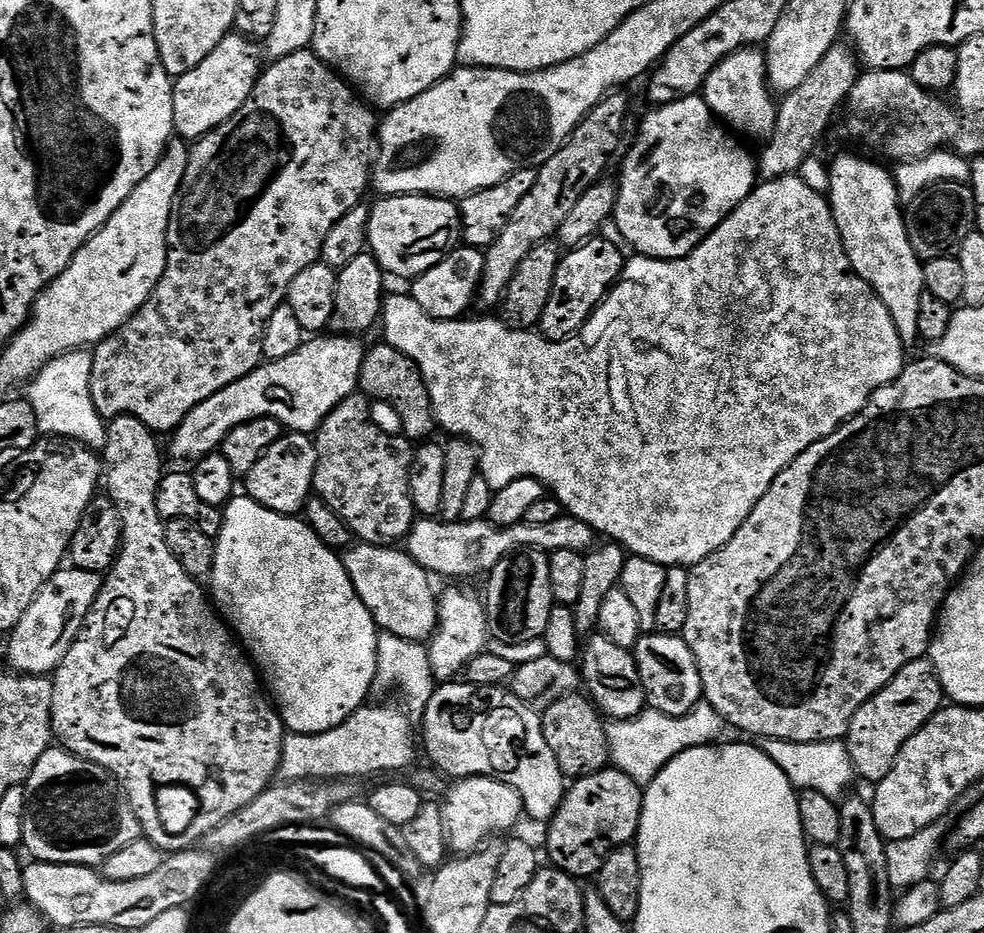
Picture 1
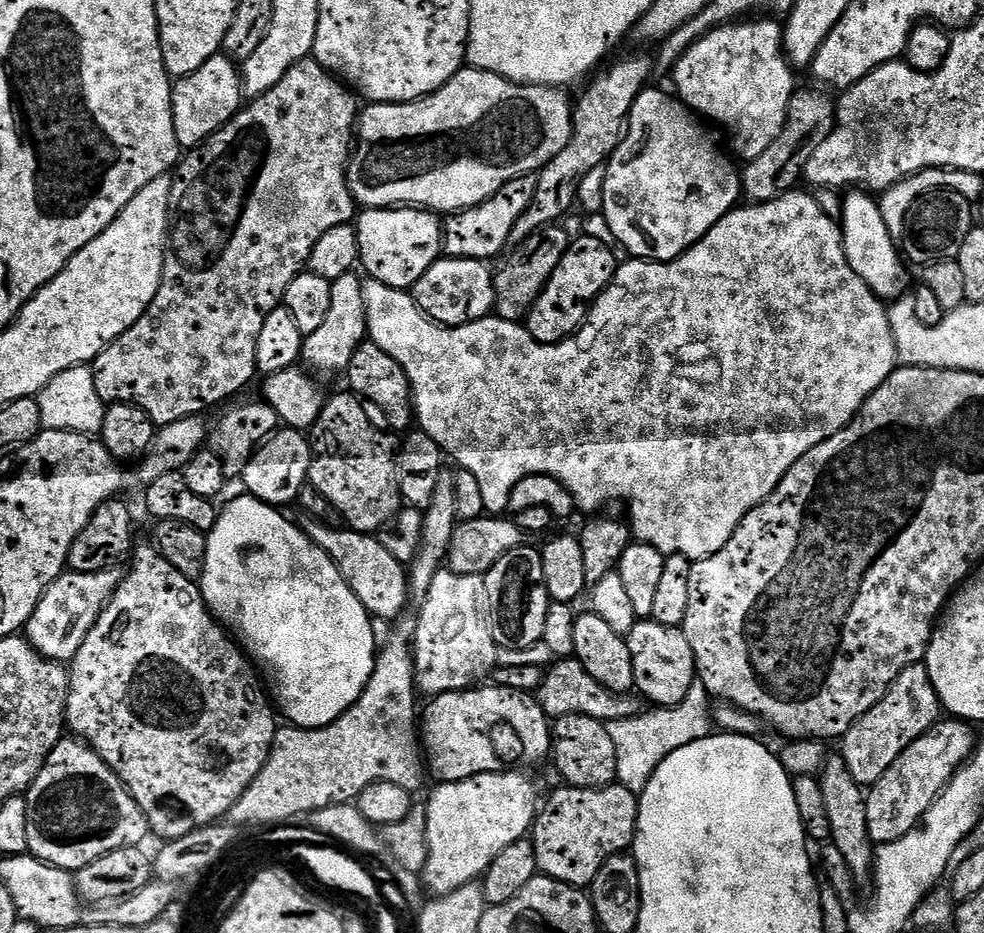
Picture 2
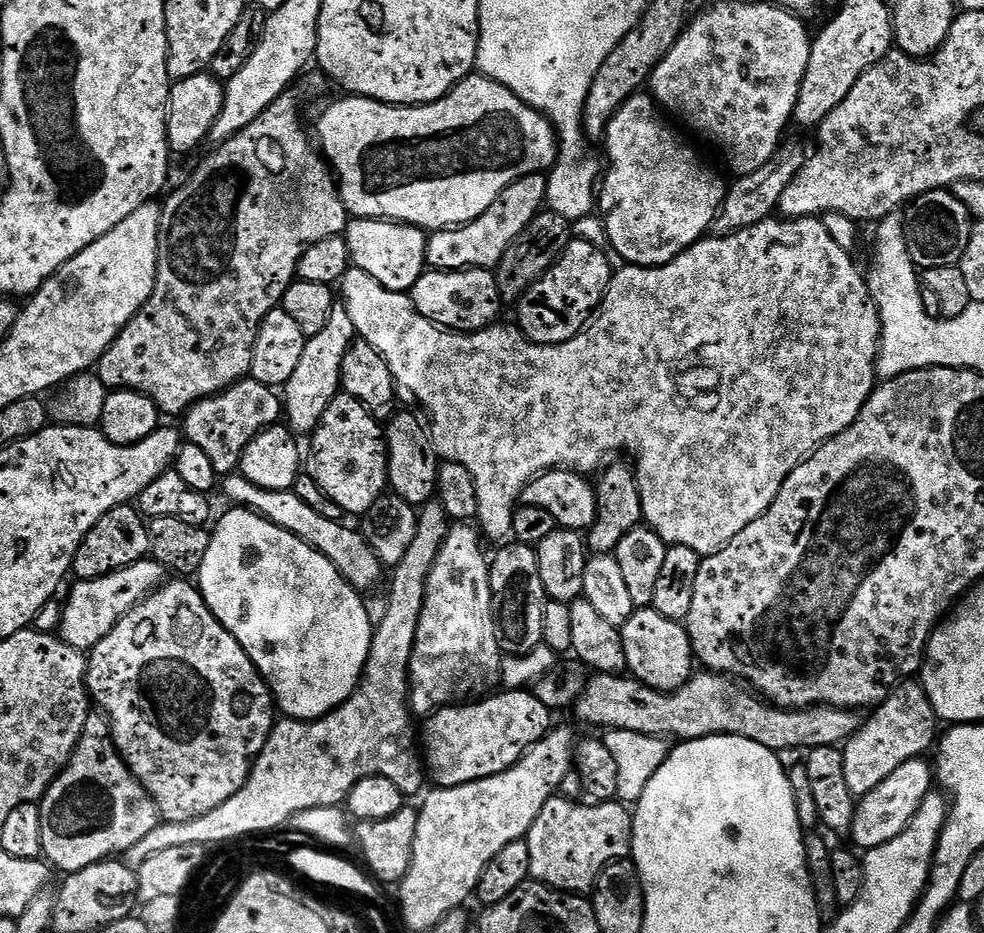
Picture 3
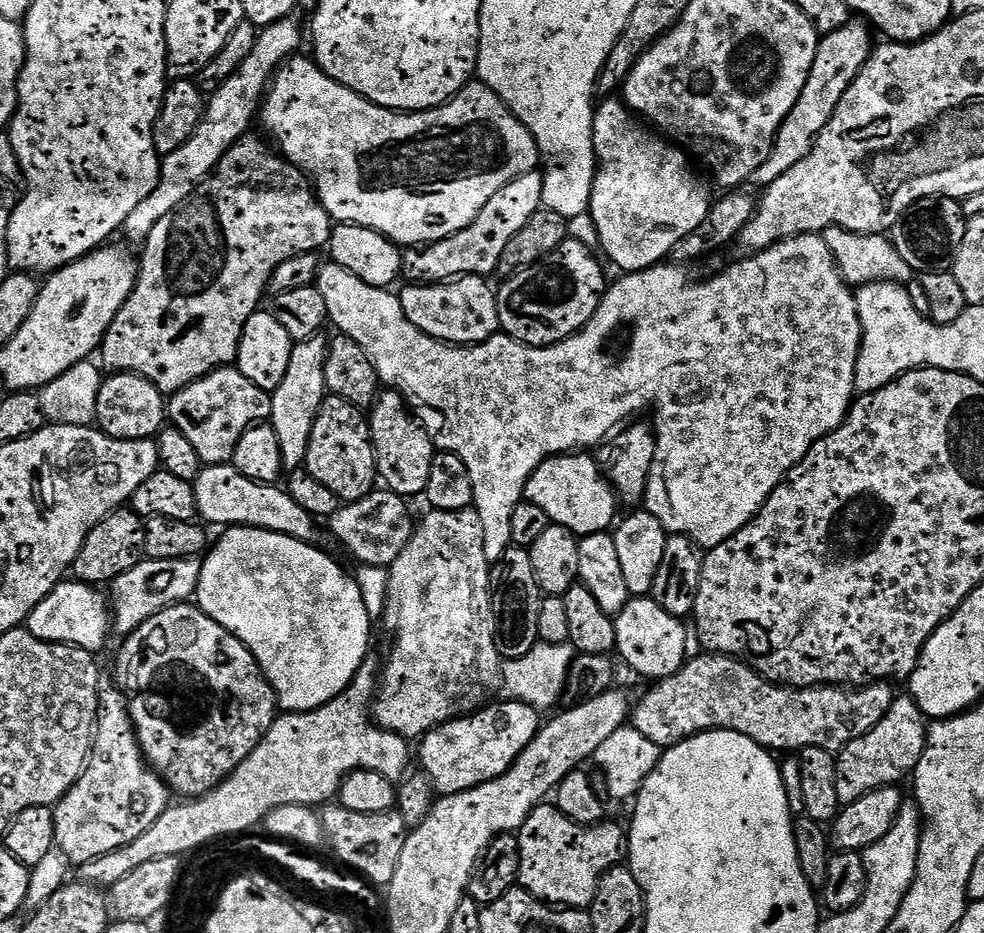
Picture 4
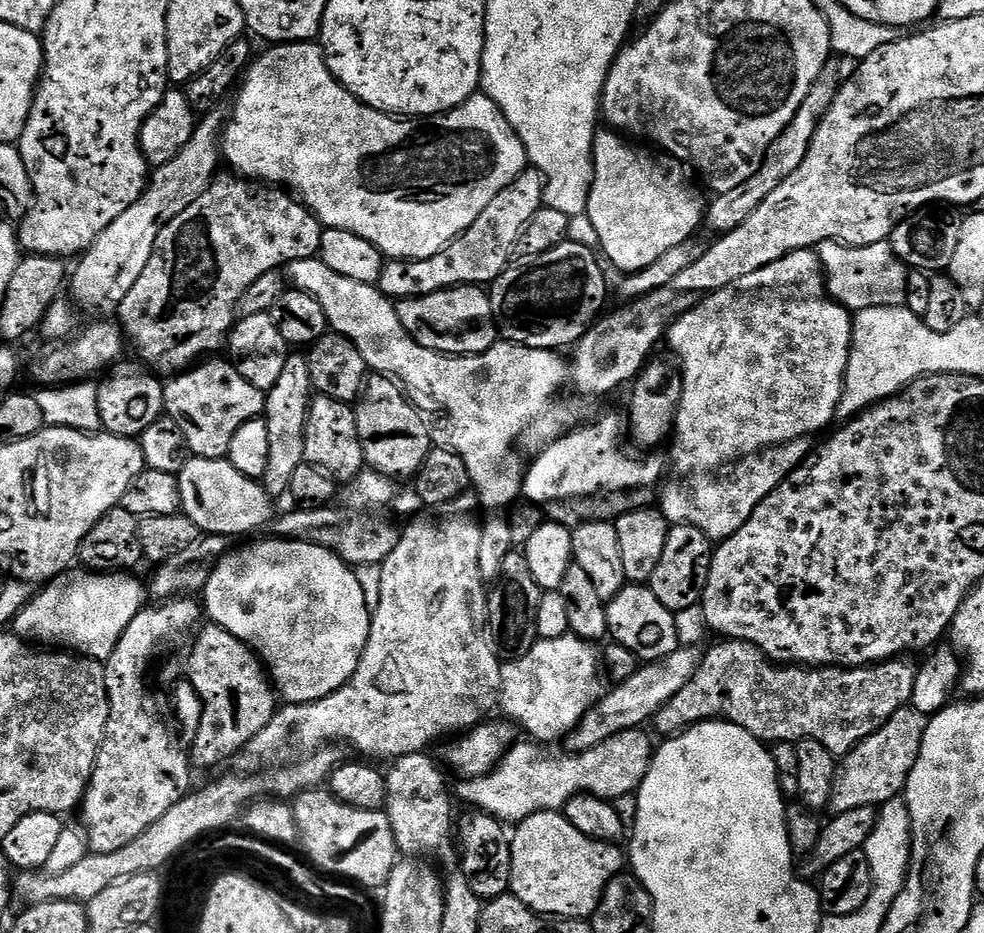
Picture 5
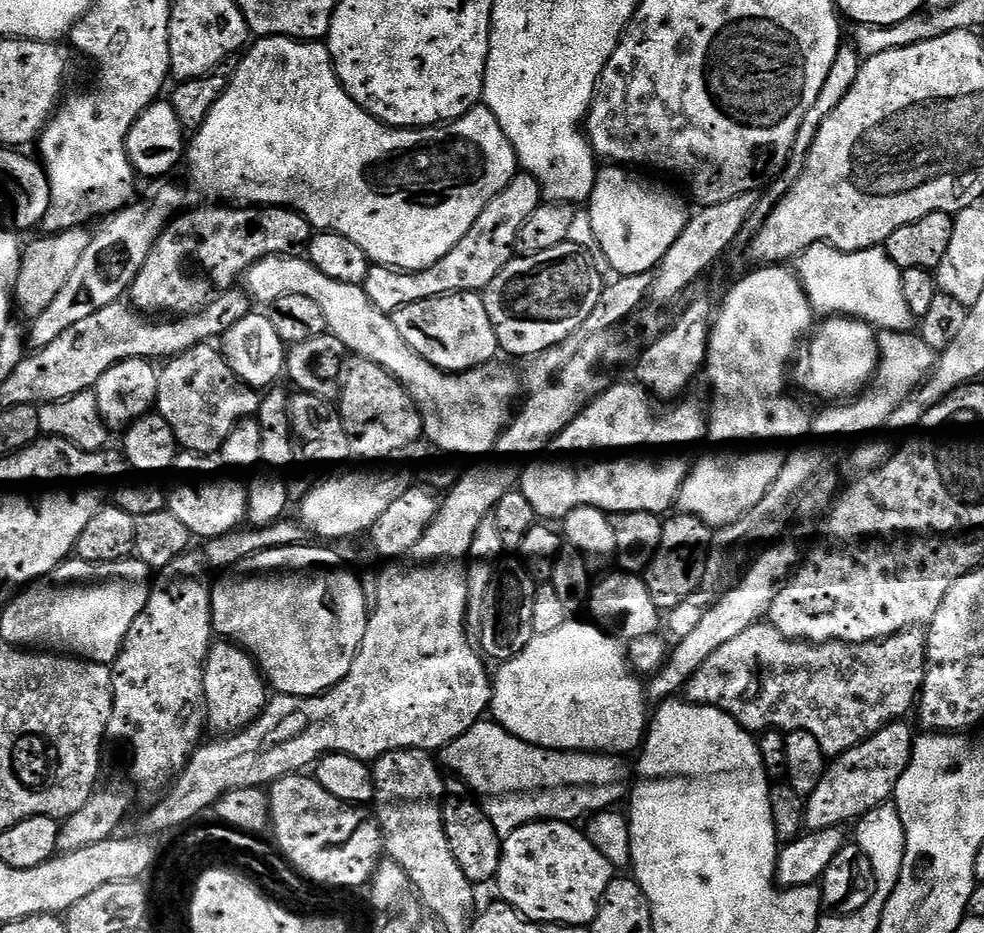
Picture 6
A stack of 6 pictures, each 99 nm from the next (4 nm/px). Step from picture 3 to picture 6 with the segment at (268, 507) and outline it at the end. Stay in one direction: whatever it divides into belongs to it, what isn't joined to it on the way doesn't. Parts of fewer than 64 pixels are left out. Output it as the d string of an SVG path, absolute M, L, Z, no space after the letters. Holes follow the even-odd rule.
M181 451L170 469L172 484L168 488L167 511L173 512L192 532L193 537L211 538L237 531L248 514L248 493L245 485L231 480L215 455Z

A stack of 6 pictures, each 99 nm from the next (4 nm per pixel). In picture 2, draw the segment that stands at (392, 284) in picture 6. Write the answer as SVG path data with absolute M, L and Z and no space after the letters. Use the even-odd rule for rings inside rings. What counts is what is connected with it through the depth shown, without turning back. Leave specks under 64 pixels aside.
M536 174L519 176L506 182L506 186L502 186L502 190L498 190L490 198L486 198L486 202L449 215L442 224L444 230L443 251L454 258L492 262L492 259L500 251L503 253L509 247L514 226L518 222L518 218L522 218L522 214L526 214L530 202L534 202L539 181L540 177Z

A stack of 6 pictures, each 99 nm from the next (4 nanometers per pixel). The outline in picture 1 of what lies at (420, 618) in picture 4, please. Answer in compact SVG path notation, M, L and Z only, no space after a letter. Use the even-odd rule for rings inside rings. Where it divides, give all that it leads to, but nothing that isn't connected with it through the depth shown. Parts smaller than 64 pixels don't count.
M452 588L441 595L438 600L438 618L436 631L432 633L427 645L430 666L437 681L455 681L463 673L464 667L475 658L479 652L485 651L489 643L488 614L483 599L471 596L460 588Z

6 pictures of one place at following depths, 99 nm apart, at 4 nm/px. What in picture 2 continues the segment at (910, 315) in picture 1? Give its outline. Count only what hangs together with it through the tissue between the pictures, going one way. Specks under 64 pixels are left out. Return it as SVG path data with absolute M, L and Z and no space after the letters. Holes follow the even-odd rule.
M852 190L844 196L842 231L846 258L854 274L858 274L858 278L862 278L866 286L870 286L872 293L885 302L892 302L903 297L905 295L905 261L902 259L902 252L897 241L896 244L892 241L895 240L894 234L882 218L882 210L875 195L864 190Z

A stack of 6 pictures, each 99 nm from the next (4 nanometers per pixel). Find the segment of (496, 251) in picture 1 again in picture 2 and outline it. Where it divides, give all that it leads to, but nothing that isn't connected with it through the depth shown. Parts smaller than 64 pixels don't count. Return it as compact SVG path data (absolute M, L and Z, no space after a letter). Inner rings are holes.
M628 56L625 60L617 62L613 68L608 68L584 93L580 96L580 101L575 101L572 110L572 137L566 146L566 150L562 150L562 154L558 154L558 158L554 158L545 168L540 169L538 175L538 190L534 196L534 202L530 202L530 206L526 210L526 214L522 214L522 218L518 218L518 222L512 231L511 243L513 245L520 244L532 232L537 232L539 228L545 228L548 224L555 224L563 221L563 216L572 208L572 203L576 200L576 195L580 192L580 187L584 184L584 179L595 170L596 167L603 165L616 152L616 148L620 144L620 138L624 135L624 129L628 123L628 115L634 106L634 102L638 98L638 94L644 91L649 83L648 79L654 76L654 60L649 56Z

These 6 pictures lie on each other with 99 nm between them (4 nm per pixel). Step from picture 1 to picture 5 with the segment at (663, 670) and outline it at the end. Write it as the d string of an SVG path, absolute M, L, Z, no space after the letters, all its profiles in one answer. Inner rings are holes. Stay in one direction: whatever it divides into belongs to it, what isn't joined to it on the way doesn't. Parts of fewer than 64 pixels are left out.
M625 586L614 599L607 601L606 607L608 609L608 631L611 639L615 643L626 646L626 650L635 654L637 661L661 660L666 658L666 654L681 647L680 632L676 629L677 617L669 608L662 606L662 602L658 602L658 598L654 598L651 587Z

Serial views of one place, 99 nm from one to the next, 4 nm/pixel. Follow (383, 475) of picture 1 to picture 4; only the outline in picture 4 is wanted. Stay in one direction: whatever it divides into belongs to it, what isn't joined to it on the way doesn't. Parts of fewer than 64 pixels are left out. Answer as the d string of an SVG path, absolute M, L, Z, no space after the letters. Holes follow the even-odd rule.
M329 395L310 434L306 467L318 482L322 482L322 486L334 490L341 502L366 498L378 484L376 448L372 445L369 417L342 398Z

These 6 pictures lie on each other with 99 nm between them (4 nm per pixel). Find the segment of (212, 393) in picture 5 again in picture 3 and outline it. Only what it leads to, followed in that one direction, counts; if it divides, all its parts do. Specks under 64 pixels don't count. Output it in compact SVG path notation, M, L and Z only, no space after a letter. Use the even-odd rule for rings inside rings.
M245 378L231 384L225 392L193 404L182 417L182 432L187 443L199 446L210 457L210 463L218 474L232 474L239 469L246 446L250 446L262 430L277 423L281 416L281 397L262 382Z

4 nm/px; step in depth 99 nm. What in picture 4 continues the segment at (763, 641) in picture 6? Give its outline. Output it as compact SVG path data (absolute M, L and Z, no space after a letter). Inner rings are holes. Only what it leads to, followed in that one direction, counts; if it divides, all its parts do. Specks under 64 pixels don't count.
M693 655L673 676L655 681L640 705L633 707L631 727L662 750L699 732L737 732L776 754L796 754L802 748L821 748L839 754L847 744L874 730L897 697L888 682L863 688L790 688L773 684L732 656L699 655Z

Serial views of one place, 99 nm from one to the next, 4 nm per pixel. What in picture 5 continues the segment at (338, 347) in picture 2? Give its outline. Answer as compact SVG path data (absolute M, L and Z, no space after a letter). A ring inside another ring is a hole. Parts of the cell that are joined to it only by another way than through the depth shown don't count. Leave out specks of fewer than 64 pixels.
M289 355L286 366L278 382L266 394L263 419L270 434L270 463L266 466L263 478L264 489L269 496L279 498L288 492L290 482L294 482L294 470L306 463L304 458L304 435L308 424L308 409L312 406L314 389L310 378L310 366L307 355Z

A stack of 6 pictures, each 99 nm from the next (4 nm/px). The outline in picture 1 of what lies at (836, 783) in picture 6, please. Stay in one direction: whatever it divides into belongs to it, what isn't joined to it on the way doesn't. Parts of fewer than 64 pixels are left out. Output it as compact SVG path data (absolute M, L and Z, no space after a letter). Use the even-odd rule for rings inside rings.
M931 659L915 660L902 666L891 682L878 690L878 694L874 694L874 698L870 698L870 702L866 702L850 722L846 743L855 775L871 782L886 778L902 746L906 746L906 742L910 742L910 738L914 738L914 734L918 734L918 730L930 722L945 700L944 688L936 676Z

